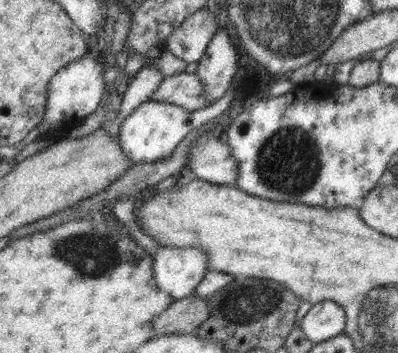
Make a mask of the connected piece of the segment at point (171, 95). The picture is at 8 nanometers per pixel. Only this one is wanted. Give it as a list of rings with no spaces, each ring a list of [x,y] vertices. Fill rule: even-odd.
[[[187,72],[165,76],[149,100],[171,103],[185,110],[205,108],[208,103],[199,76]]]

